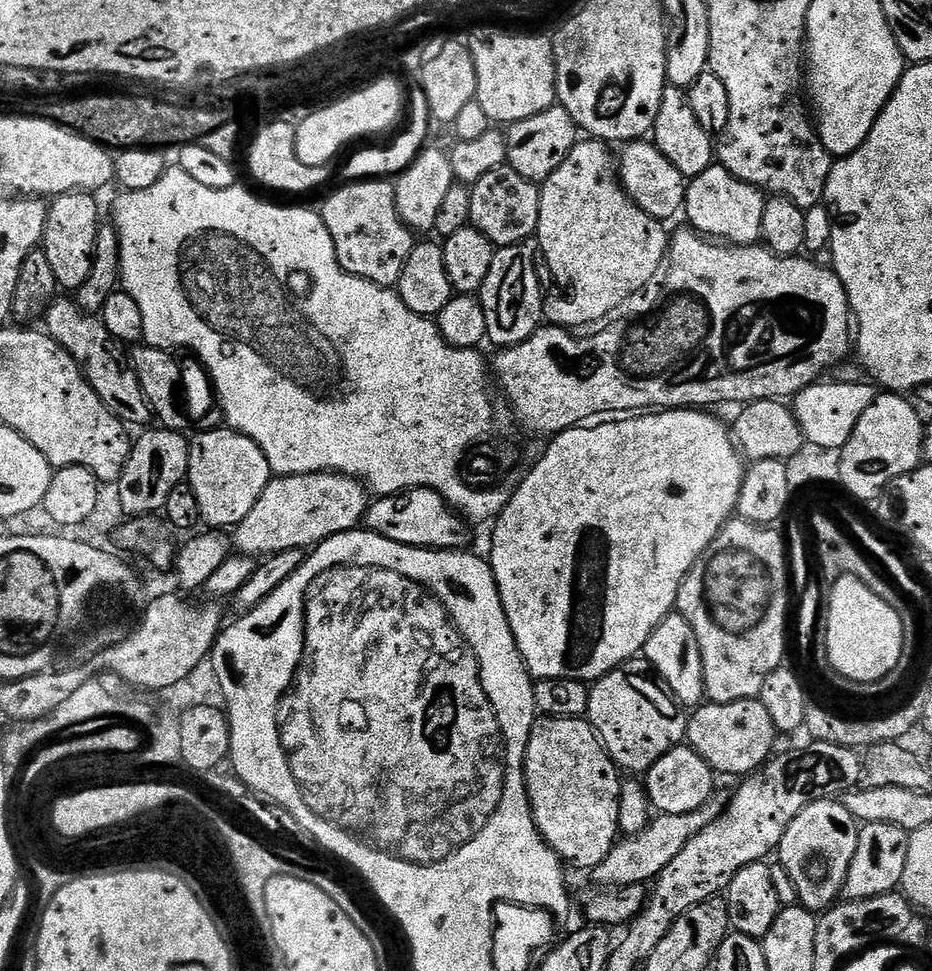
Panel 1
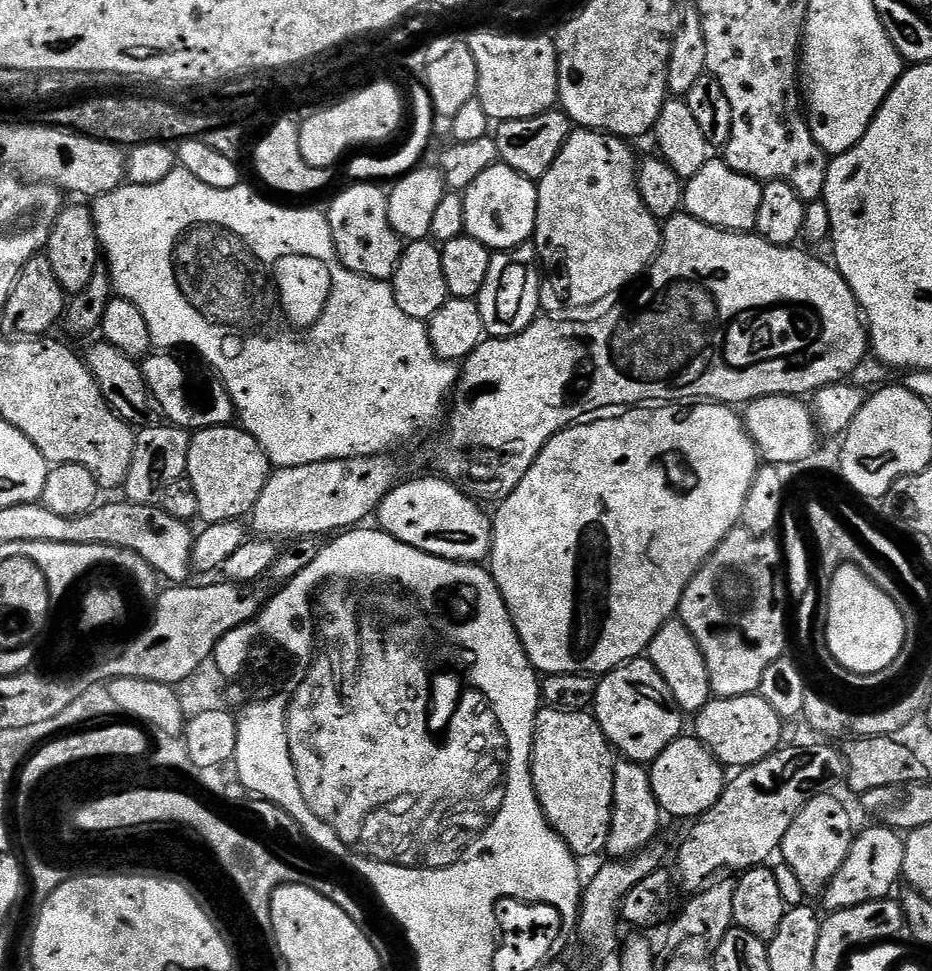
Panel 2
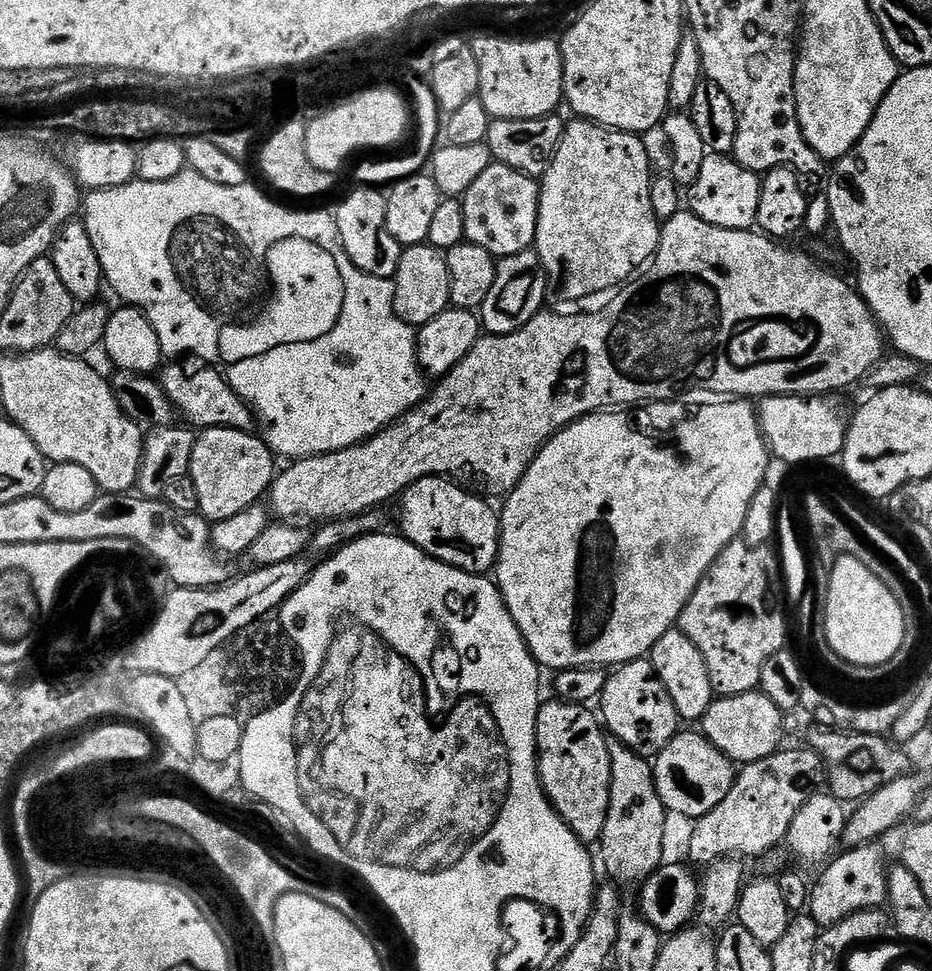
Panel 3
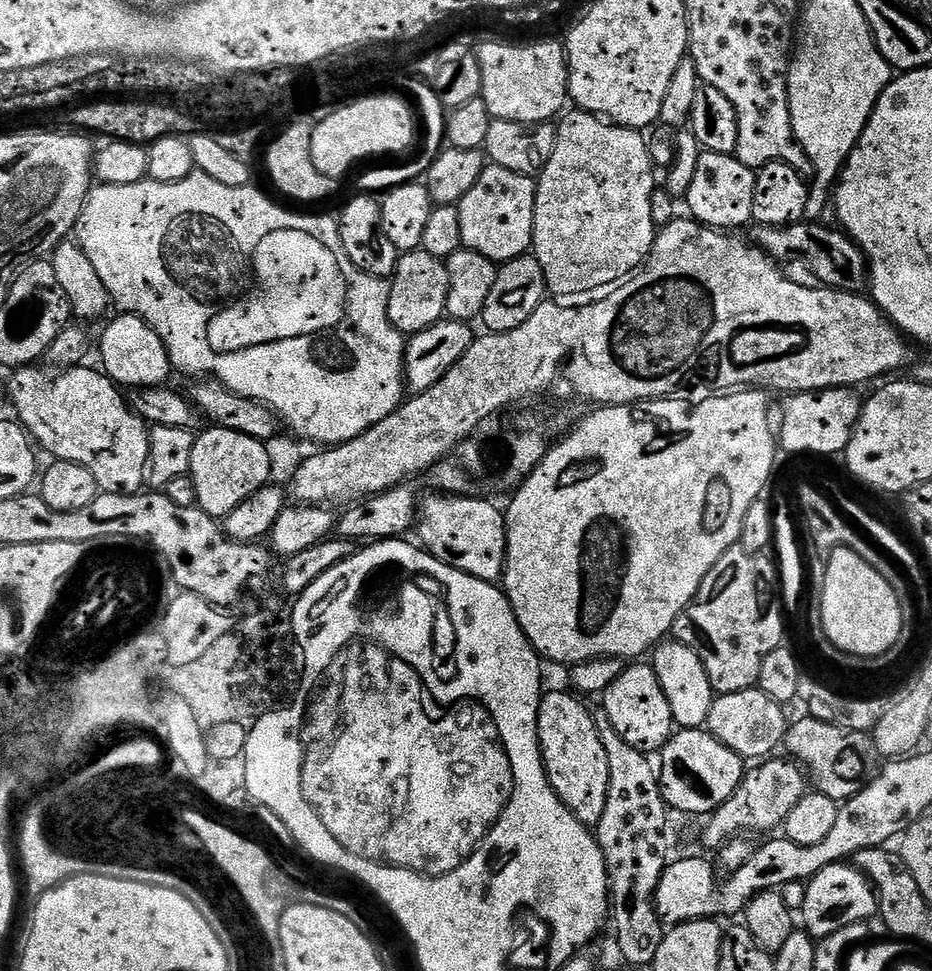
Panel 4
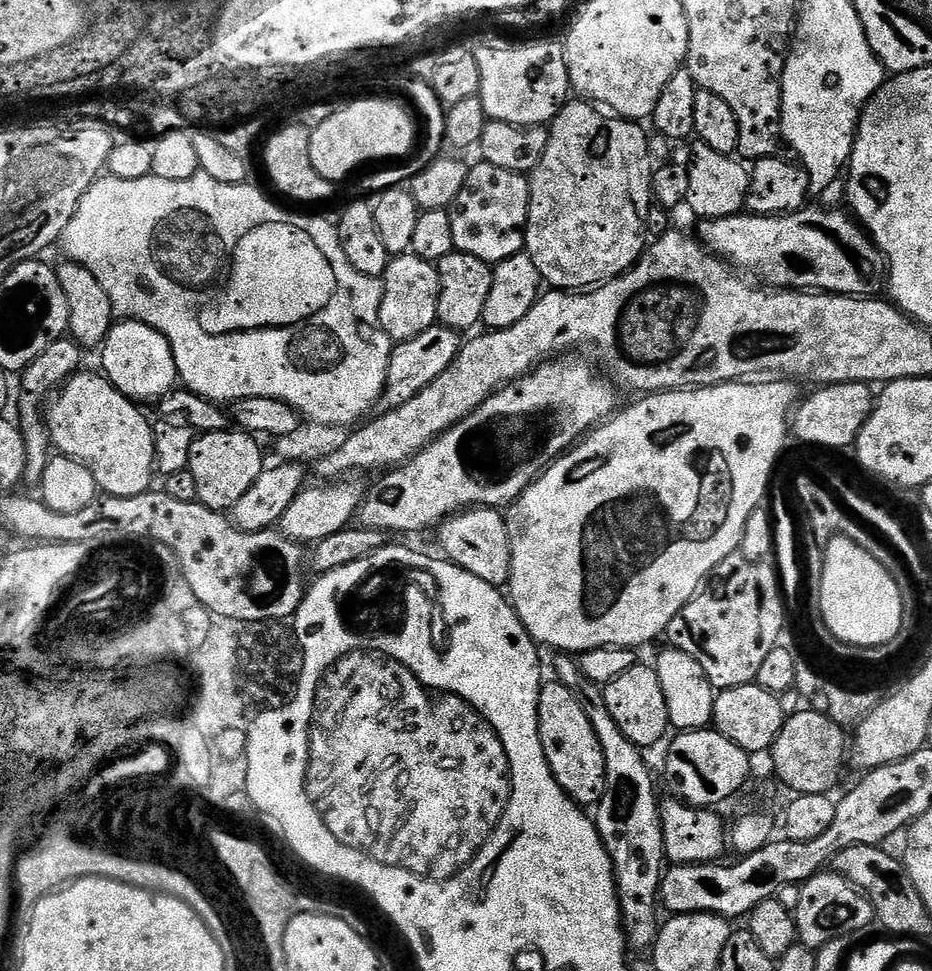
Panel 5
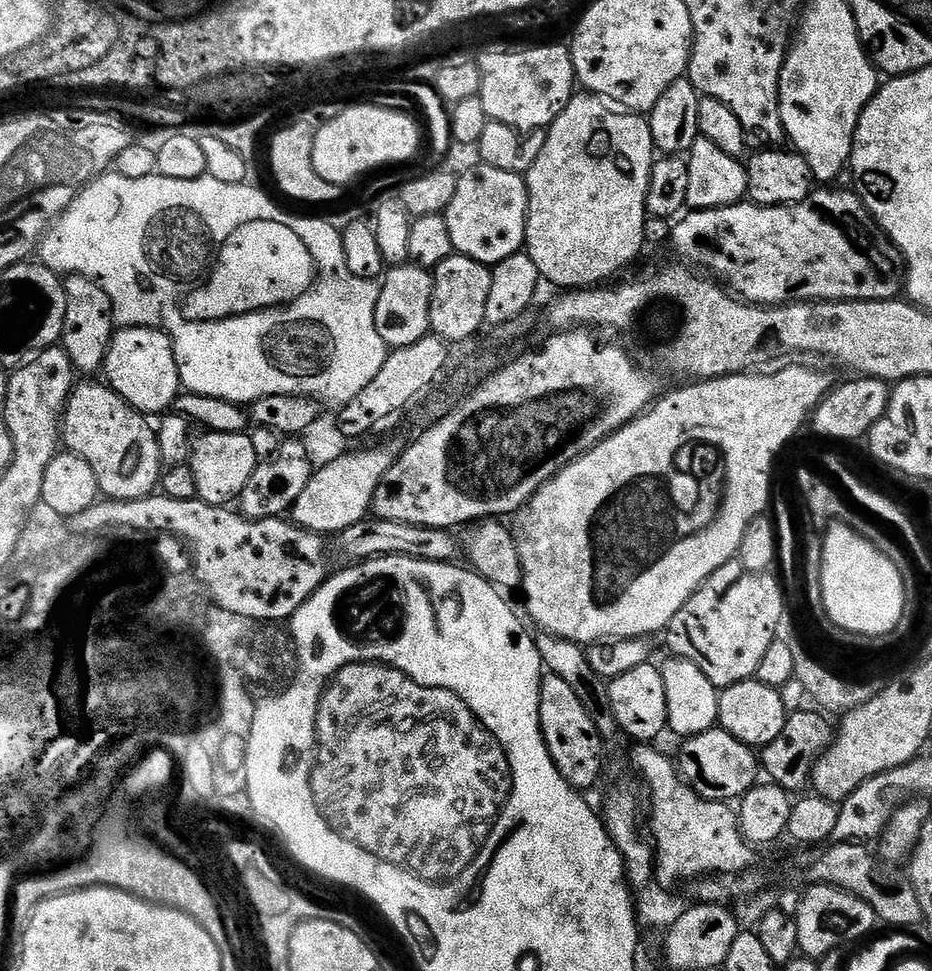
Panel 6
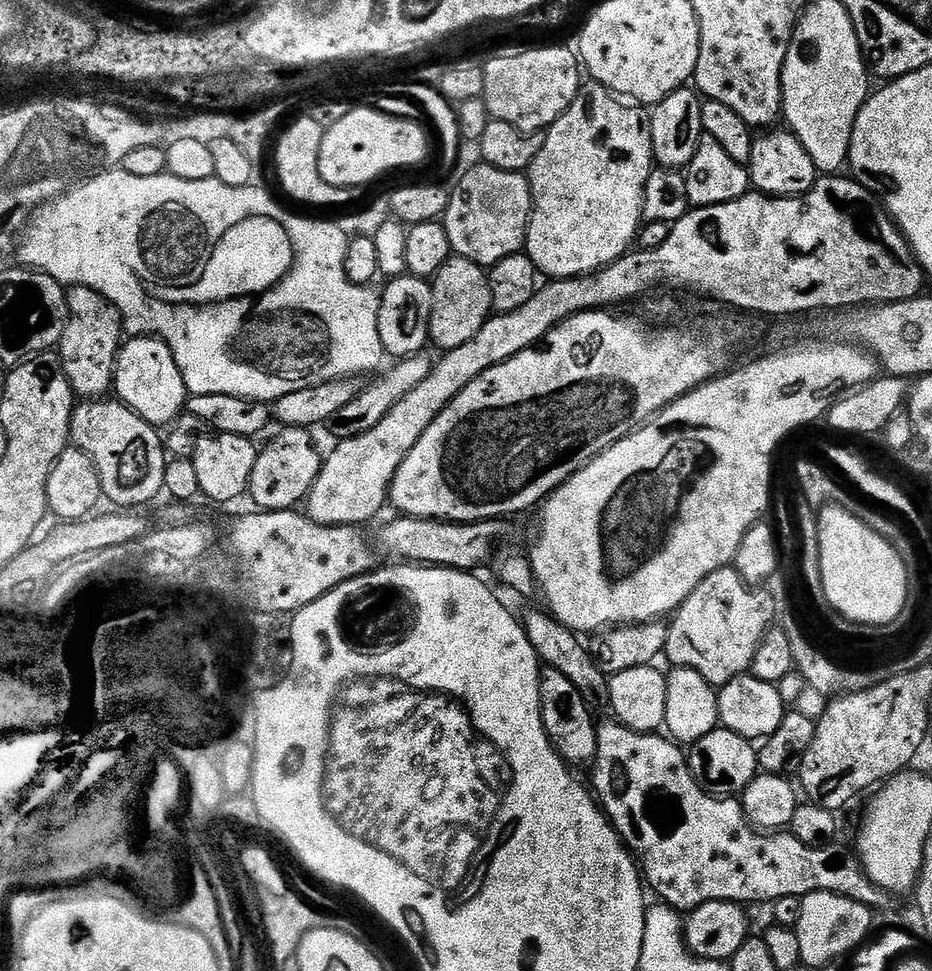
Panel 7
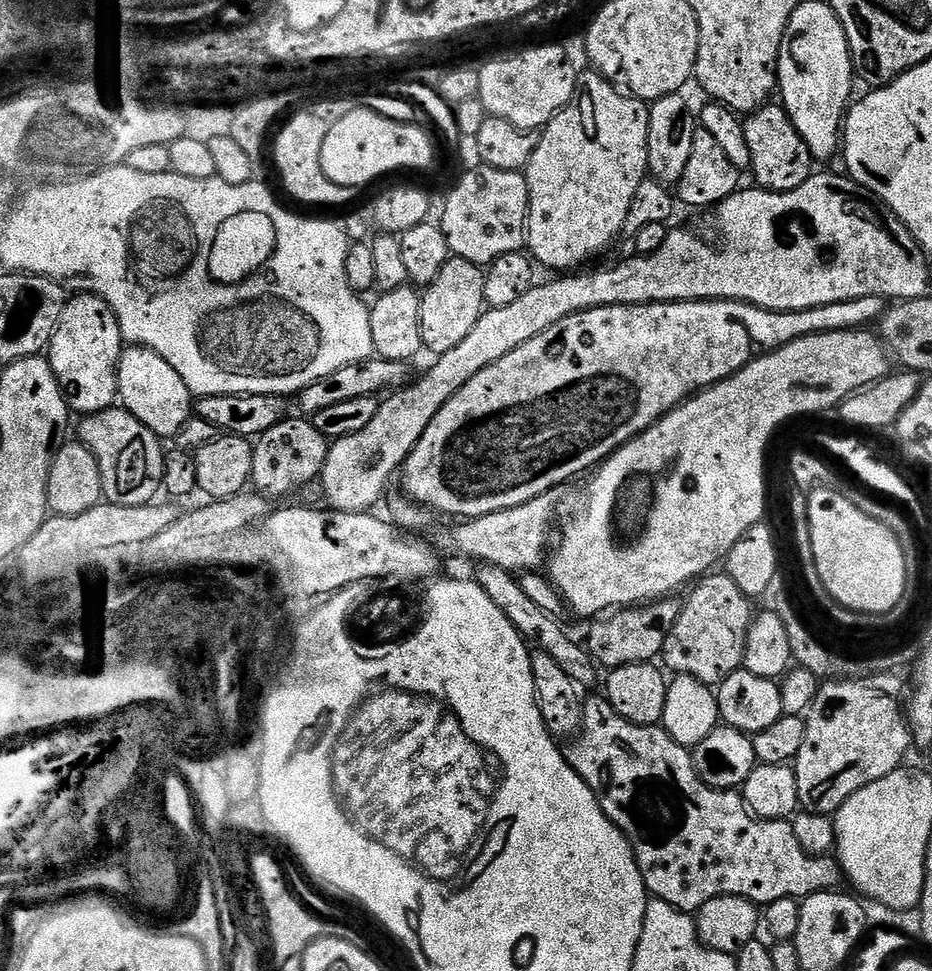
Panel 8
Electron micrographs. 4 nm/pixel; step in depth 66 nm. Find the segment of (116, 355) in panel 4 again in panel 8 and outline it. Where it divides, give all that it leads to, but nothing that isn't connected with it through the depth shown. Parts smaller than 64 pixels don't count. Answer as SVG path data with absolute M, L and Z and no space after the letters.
M129 347L120 357L118 370L119 403L138 422L142 422L161 440L173 439L194 416L192 391L182 382L178 370L148 348Z

